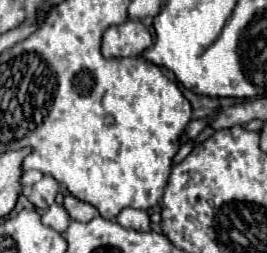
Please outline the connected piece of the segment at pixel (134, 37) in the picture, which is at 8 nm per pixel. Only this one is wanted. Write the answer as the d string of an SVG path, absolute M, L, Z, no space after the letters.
M125 21L103 33L101 51L105 57L137 57L153 45L151 33L141 21Z

